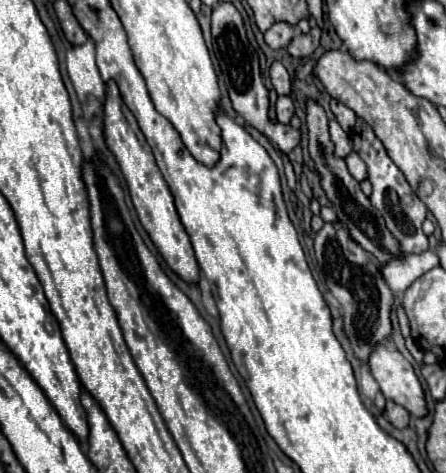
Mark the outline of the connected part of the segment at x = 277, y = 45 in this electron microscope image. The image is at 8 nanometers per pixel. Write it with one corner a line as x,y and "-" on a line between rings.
284,22
274,24
268,32
264,32
264,40
268,46
272,46
272,50
280,50
280,48
288,46
292,36
294,36
292,24
284,24

